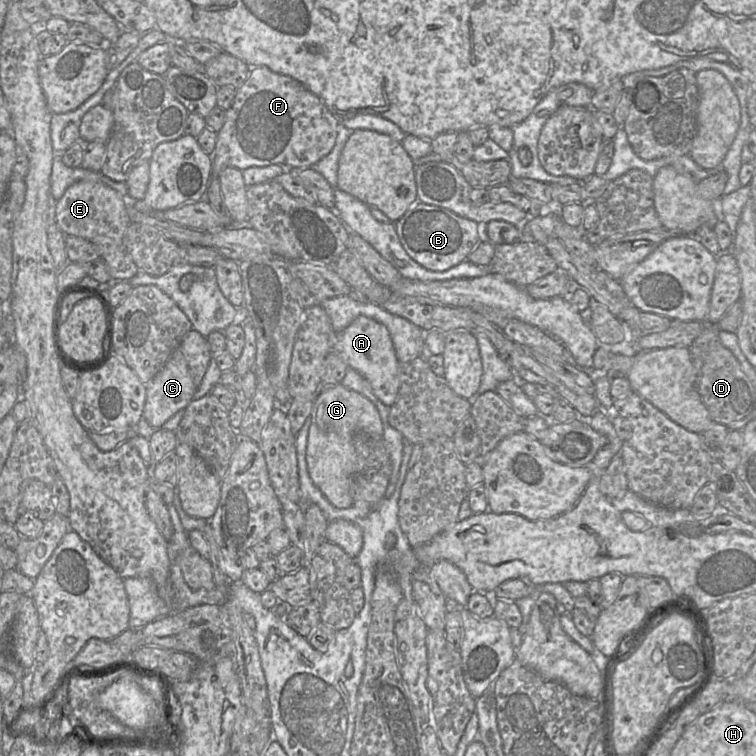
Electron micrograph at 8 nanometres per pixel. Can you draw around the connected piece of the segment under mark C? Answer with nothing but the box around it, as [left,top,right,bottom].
[143,328,213,428]

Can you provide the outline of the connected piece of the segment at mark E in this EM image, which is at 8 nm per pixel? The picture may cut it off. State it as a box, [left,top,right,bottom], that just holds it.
[56,181,138,280]

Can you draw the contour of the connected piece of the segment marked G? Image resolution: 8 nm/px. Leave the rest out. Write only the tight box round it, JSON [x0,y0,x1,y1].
[306,383,383,508]

